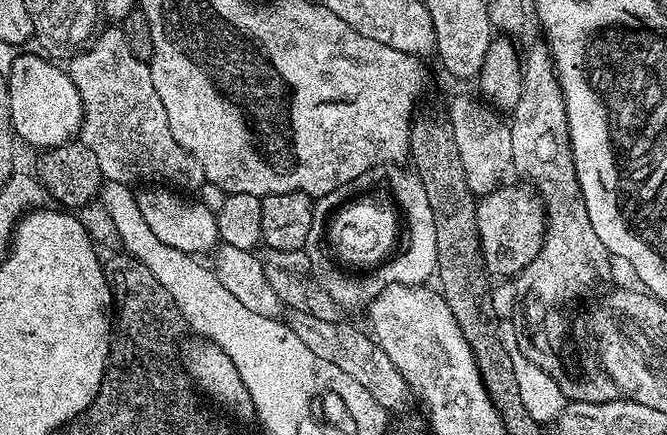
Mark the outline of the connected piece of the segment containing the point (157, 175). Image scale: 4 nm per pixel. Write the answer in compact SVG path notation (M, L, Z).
M112 27L116 28L101 31L66 64L68 77L78 90L78 98L82 98L84 120L78 133L80 143L98 158L104 180L129 186L135 185L135 180L170 182L176 190L198 190L206 183L204 171L189 152L174 142L162 98L154 90L151 67L143 60L130 58L123 27Z

